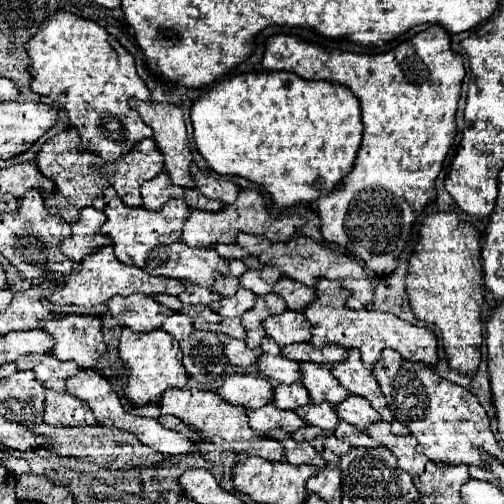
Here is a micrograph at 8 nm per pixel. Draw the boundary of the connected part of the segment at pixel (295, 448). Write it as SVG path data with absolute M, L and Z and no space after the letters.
M286 437L282 439L282 445L284 445L284 457L288 463L292 465L316 465L316 467L324 467L324 459L314 451L314 447L308 443L308 441L302 441L302 443L296 443L292 437Z

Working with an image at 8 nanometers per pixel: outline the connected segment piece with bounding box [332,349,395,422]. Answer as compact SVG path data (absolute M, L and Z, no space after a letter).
M348 349L348 359L344 359L342 363L336 363L332 367L332 375L350 393L366 397L372 403L372 407L379 413L382 420L387 422L395 420L394 414L386 405L385 397L382 391L380 391L376 379L372 377L370 369L366 369L362 365L358 349Z

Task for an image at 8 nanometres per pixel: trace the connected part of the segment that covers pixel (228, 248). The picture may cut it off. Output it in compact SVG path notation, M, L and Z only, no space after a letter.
M222 244L222 245L213 245L215 249L222 258L225 259L243 259L248 257L248 253L242 249L238 244Z

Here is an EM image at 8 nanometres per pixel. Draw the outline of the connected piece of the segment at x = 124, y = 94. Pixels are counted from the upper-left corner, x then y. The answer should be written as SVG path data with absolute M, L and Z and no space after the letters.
M58 9L50 19L42 21L42 27L26 43L26 53L32 61L30 89L66 109L70 123L80 131L80 143L86 151L100 155L104 161L116 161L142 137L152 137L152 129L128 107L130 97L148 101L150 91L136 73L132 55L120 45L118 57L104 27Z

